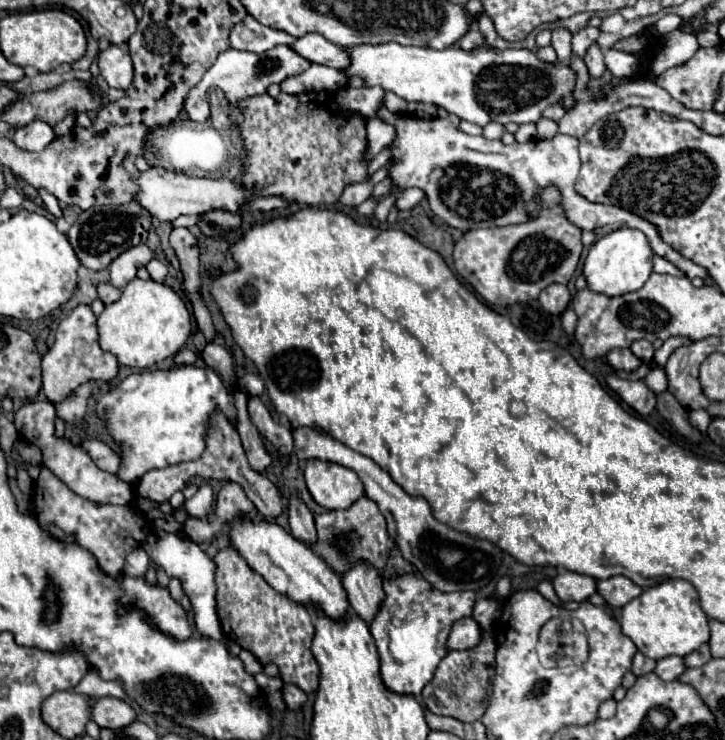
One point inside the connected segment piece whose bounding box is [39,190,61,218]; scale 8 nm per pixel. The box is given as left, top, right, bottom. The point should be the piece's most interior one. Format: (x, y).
(49, 200)

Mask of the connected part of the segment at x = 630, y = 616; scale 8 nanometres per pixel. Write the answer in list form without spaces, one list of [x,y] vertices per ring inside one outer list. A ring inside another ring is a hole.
[[[665,580],[657,586],[643,590],[643,594],[631,600],[621,610],[621,628],[629,636],[639,652],[653,660],[665,656],[687,656],[709,640],[707,616],[699,606],[699,594],[695,586],[687,580]]]

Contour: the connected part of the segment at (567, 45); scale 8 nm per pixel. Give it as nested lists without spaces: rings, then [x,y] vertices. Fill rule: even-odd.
[[[555,28],[553,32],[553,40],[551,40],[551,46],[555,48],[557,52],[557,58],[561,64],[569,64],[569,58],[571,58],[571,32],[567,28]]]

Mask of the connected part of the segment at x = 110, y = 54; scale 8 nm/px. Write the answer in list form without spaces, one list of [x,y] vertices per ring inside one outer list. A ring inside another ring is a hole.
[[[115,44],[107,46],[99,54],[99,68],[101,76],[107,80],[111,88],[127,90],[133,82],[133,62],[127,48],[119,48]]]

